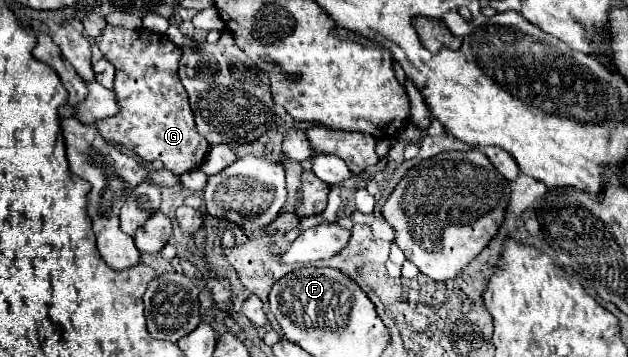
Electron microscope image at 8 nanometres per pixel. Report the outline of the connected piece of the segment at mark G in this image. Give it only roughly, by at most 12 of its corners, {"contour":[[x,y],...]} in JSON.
{"contour":[[108,25],[120,115],[104,139],[174,175],[200,169],[180,47]]}

